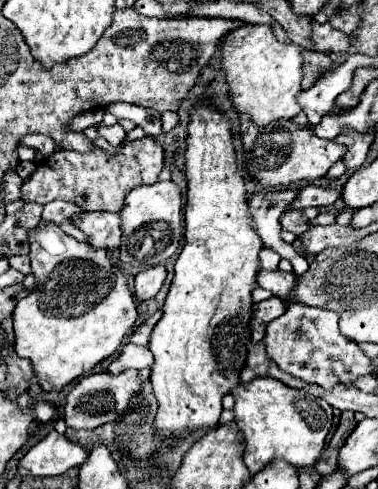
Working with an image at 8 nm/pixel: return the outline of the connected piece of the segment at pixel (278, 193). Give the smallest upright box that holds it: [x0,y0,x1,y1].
[249,186,309,276]

